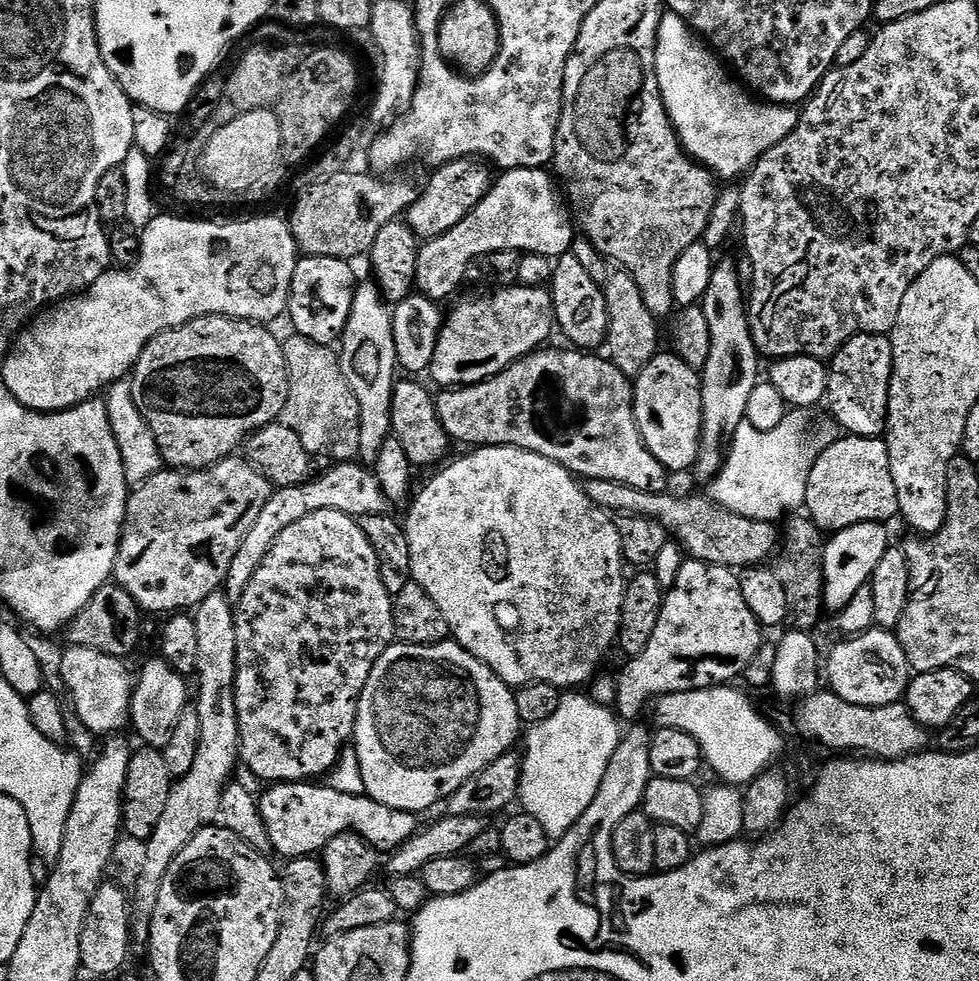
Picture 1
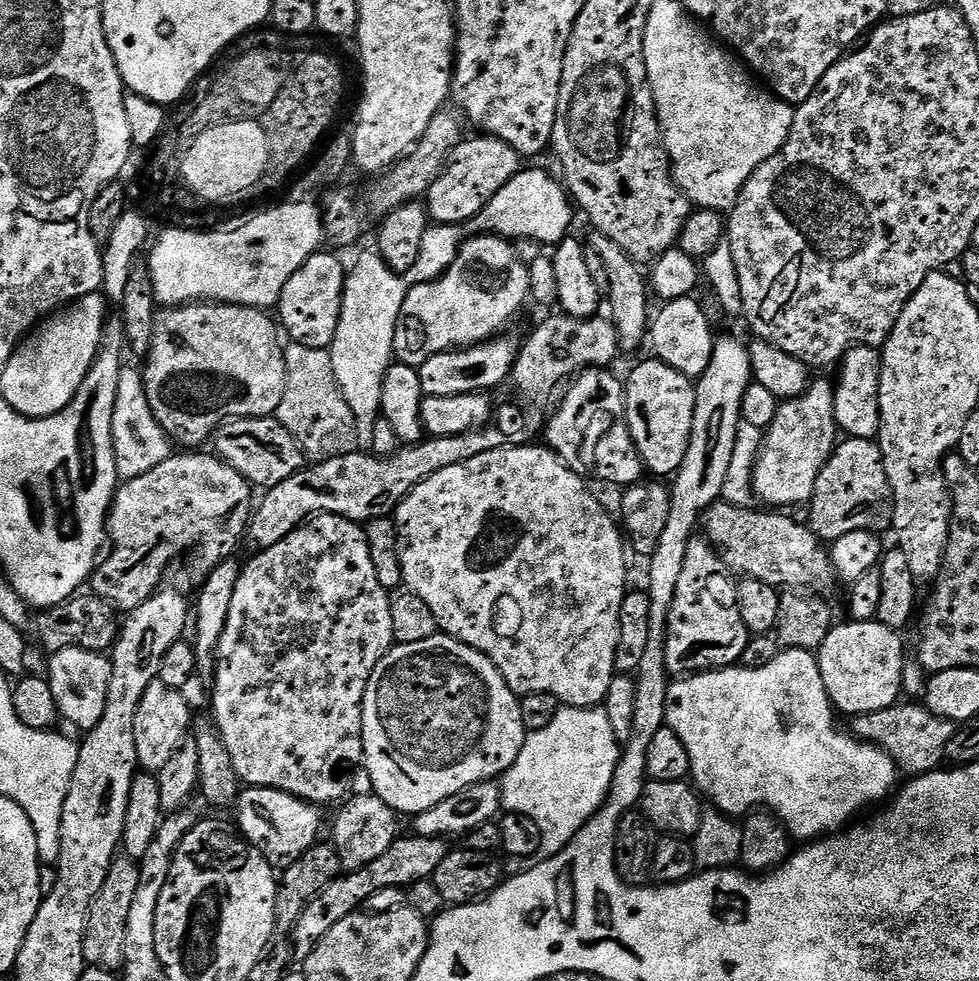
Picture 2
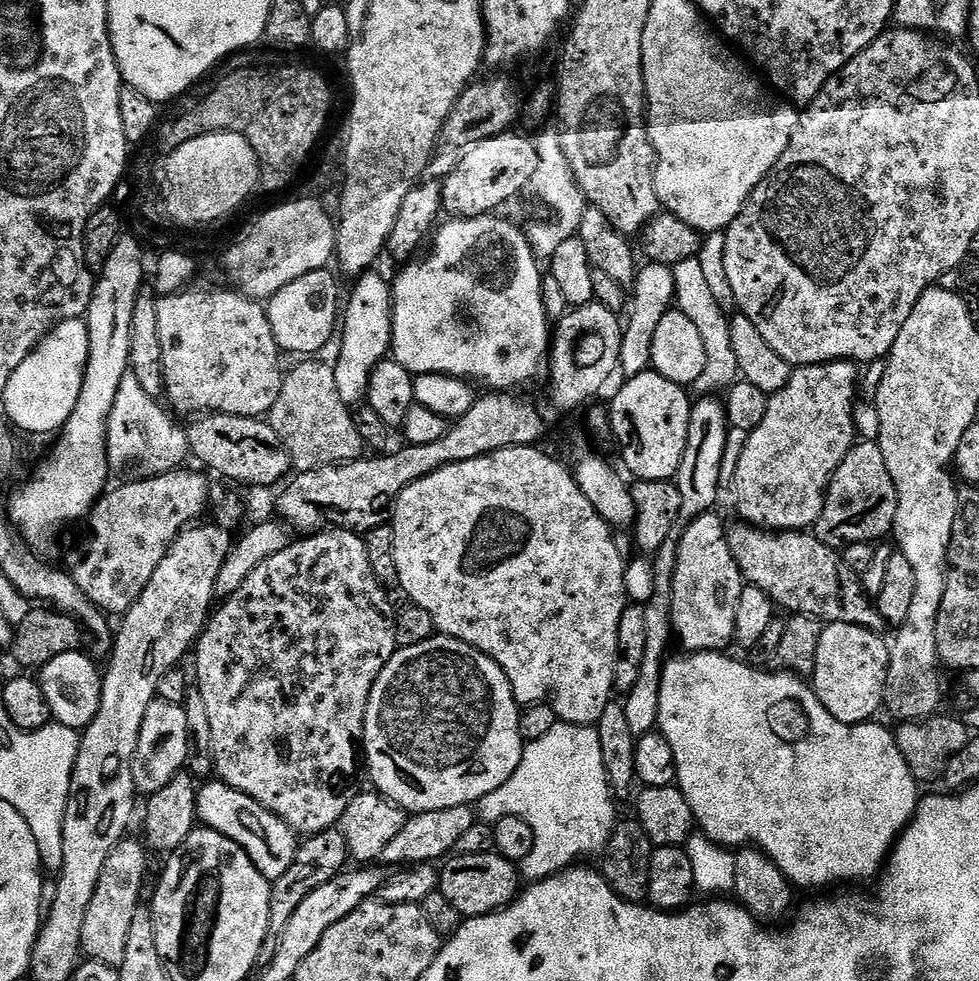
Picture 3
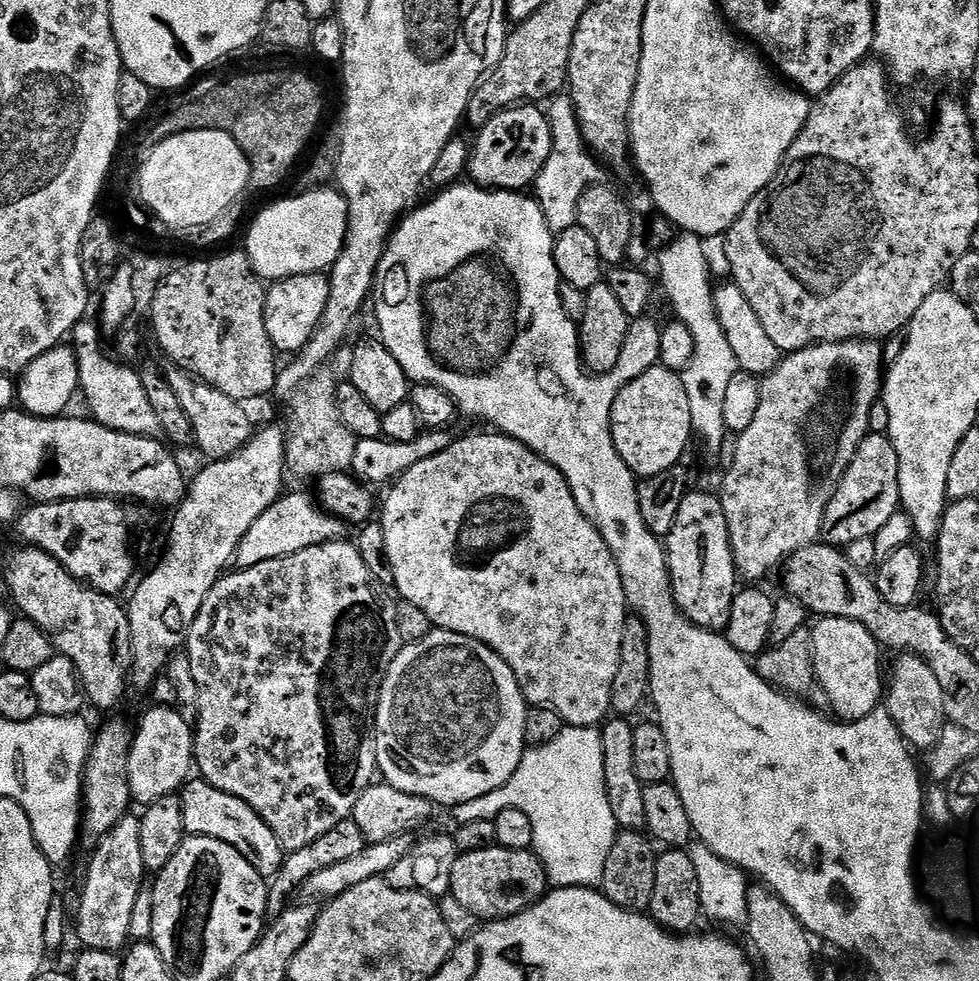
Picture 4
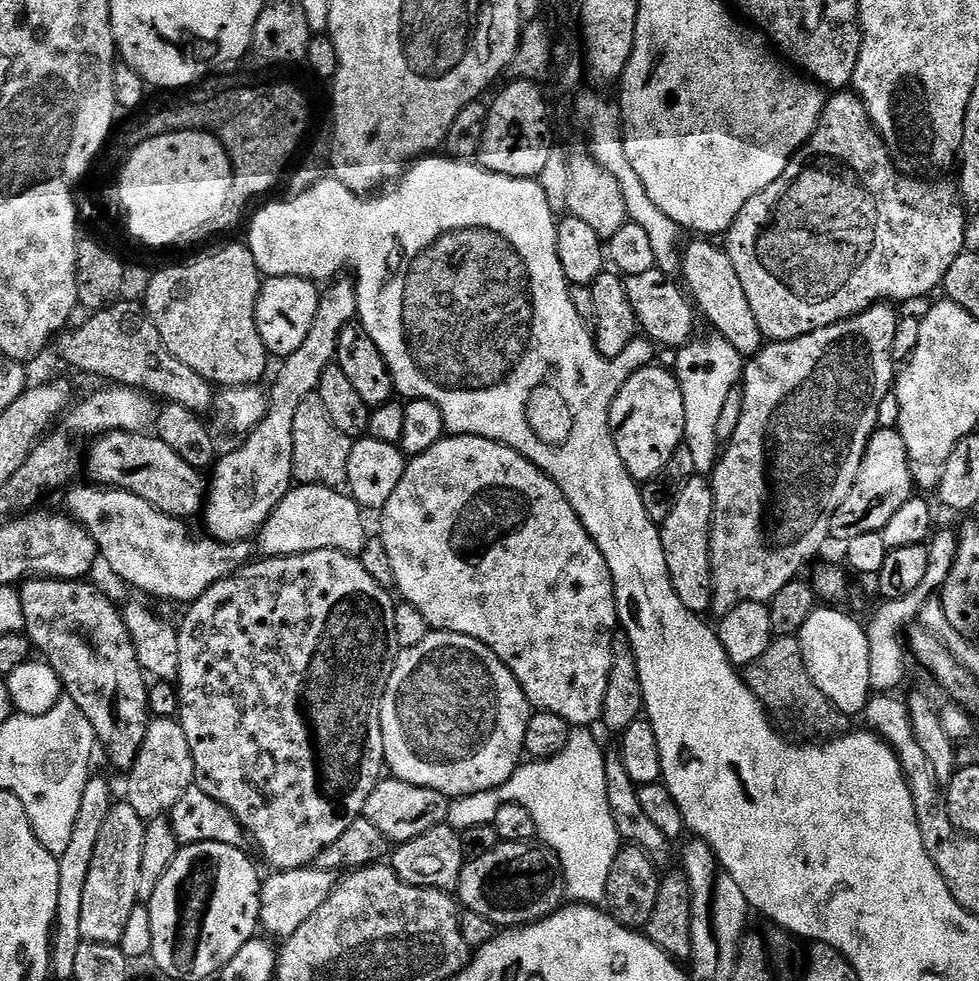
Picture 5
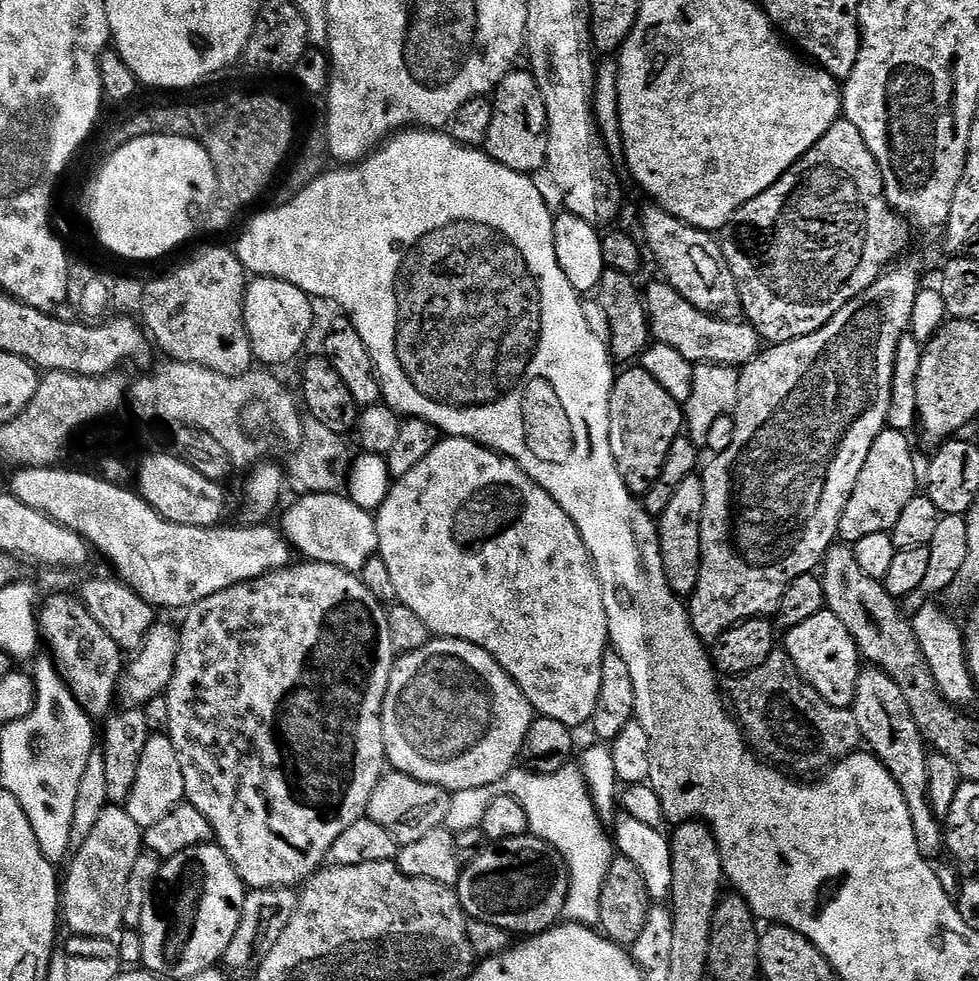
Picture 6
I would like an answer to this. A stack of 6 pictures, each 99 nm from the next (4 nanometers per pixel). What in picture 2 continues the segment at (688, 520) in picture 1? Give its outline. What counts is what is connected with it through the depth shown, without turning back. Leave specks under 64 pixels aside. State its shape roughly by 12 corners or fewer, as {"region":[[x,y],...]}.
{"region":[[717,502],[706,538],[733,573],[827,593],[829,549],[780,510]]}

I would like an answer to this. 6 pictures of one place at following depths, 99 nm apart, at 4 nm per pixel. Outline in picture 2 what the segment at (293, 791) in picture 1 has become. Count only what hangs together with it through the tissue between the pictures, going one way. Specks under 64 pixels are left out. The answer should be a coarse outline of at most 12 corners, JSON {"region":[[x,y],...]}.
{"region":[[245,787],[239,835],[269,861],[317,843],[321,809],[277,788]]}

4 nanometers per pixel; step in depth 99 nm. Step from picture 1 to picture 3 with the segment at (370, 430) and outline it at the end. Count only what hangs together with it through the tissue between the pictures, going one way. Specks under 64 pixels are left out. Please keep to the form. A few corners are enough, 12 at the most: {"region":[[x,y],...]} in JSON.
{"region":[[377,270],[342,314],[335,381],[359,405],[391,351],[392,287]]}

